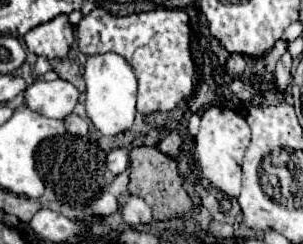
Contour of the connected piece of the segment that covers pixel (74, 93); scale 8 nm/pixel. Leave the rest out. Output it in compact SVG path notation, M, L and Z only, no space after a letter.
M55 79L49 83L35 81L25 89L23 99L31 111L37 111L51 119L65 119L77 105L79 91L63 79Z

